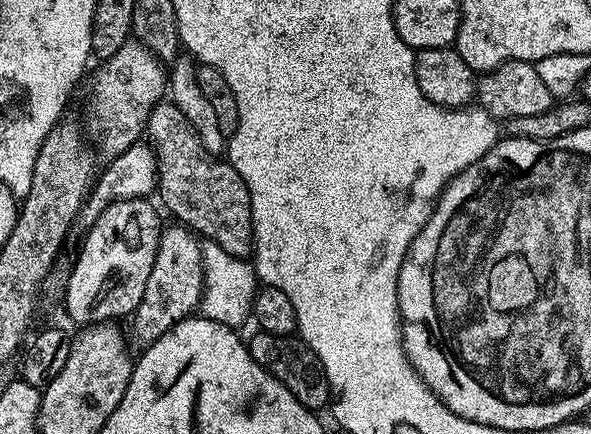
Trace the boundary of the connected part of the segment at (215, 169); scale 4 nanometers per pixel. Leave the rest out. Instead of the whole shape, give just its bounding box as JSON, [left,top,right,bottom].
[144,102,253,257]

